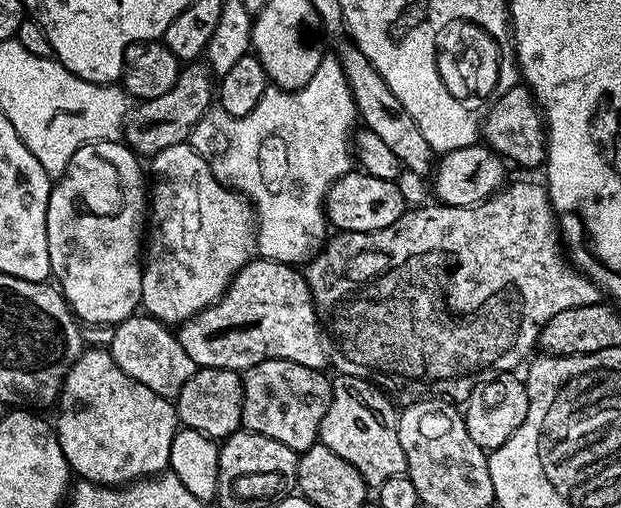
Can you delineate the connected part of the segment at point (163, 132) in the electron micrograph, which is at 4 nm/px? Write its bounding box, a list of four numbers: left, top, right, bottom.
[122,62,213,157]

